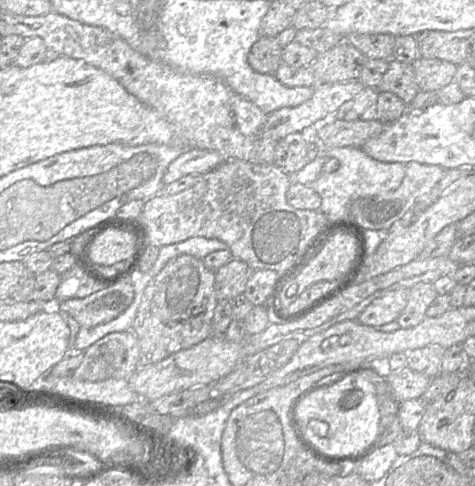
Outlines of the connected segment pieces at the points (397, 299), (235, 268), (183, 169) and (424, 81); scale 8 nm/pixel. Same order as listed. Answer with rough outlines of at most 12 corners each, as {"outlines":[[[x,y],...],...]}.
{"outlines":[[[409,289],[389,290],[358,316],[363,325],[380,327],[397,320]],[[230,260],[215,272],[218,300],[245,291],[253,274],[245,262]],[[191,149],[172,161],[168,185],[202,175],[226,161],[215,150]],[[417,57],[412,67],[419,91],[454,81],[457,66]]]}

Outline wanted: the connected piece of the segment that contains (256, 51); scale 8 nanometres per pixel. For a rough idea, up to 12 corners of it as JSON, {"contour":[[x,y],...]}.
{"contour":[[260,36],[248,54],[257,73],[274,74],[283,48]]}

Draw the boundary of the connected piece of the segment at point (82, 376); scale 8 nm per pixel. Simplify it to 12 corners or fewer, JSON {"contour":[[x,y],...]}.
{"contour":[[110,333],[83,352],[72,377],[128,378],[138,367],[139,341]]}

